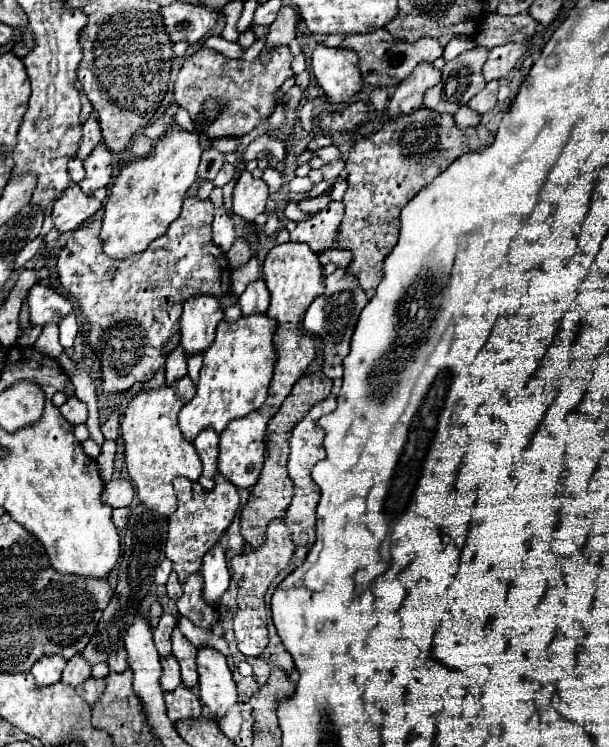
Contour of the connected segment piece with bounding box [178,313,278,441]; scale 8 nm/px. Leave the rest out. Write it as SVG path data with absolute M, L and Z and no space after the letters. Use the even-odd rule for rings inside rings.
M252 313L248 317L240 317L238 321L220 321L216 329L216 339L210 345L210 349L204 351L204 367L200 371L200 381L196 385L196 395L190 403L186 403L178 415L180 431L188 441L194 441L196 435L206 429L214 427L216 433L222 433L222 429L238 417L244 417L252 411L256 411L264 401L268 393L268 385L272 379L274 363L276 363L276 351L274 351L274 333L276 333L276 319L268 317L266 313Z

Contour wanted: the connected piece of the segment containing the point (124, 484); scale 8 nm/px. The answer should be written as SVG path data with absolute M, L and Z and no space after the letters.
M112 479L110 483L106 483L104 493L102 493L102 501L108 503L110 507L128 507L134 499L134 487L128 479Z

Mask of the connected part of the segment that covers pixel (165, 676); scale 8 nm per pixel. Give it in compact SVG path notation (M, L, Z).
M172 655L162 657L160 663L162 663L162 677L160 677L162 689L164 689L164 691L176 689L176 687L182 683L182 679L180 679L180 667L178 667L176 657L172 657Z

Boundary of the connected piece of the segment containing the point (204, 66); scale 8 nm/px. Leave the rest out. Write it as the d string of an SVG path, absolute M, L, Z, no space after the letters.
M288 45L272 47L270 49L270 61L260 63L258 59L254 61L242 61L242 59L228 59L222 53L200 47L192 57L188 57L178 73L178 79L174 83L174 101L190 111L190 117L200 117L202 115L202 105L206 99L220 99L224 105L224 111L220 117L212 123L206 125L206 133L212 139L220 137L244 137L250 133L262 119L266 119L274 111L274 93L280 89L280 85L292 77L290 61L292 53Z

